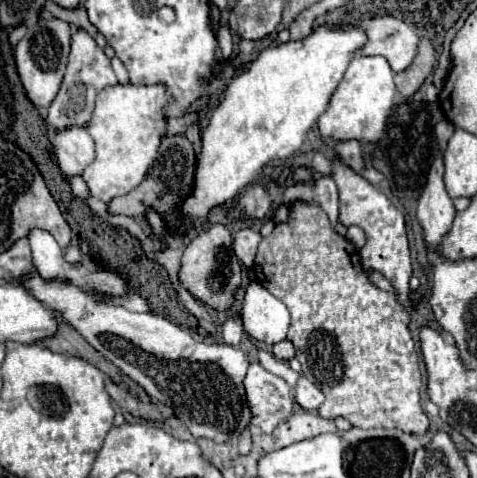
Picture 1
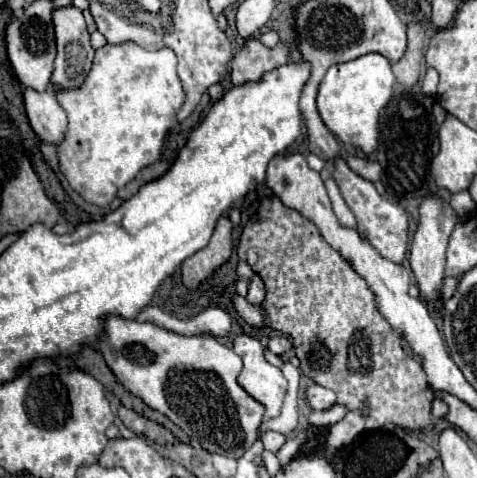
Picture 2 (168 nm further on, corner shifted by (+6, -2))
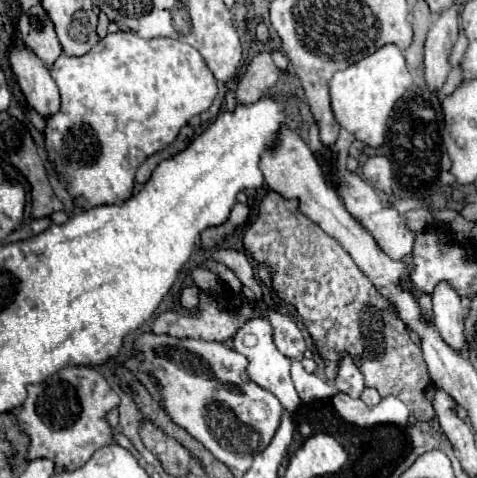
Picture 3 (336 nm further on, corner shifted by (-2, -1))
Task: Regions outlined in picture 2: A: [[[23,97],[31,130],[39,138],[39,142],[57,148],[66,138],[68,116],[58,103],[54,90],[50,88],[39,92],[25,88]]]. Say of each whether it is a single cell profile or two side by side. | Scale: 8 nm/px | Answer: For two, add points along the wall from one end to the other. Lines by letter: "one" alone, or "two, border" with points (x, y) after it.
A: one

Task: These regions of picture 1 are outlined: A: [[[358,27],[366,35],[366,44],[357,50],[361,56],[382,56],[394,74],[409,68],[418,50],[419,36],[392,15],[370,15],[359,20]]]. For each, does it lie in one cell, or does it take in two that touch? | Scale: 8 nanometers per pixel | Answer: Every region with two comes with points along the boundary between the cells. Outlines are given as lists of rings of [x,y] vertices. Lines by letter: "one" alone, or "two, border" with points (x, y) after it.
A: one

